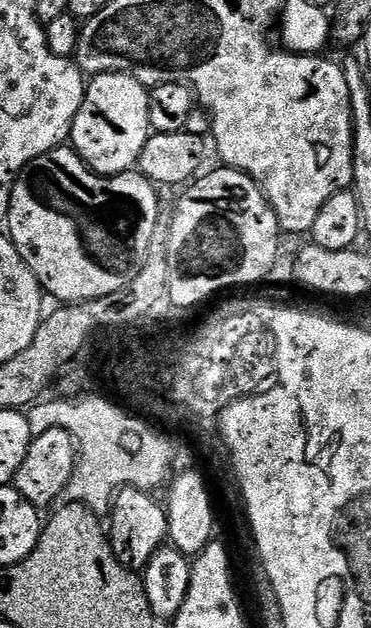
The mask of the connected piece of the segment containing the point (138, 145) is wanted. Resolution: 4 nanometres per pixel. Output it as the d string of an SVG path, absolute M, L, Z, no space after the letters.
M98 74L86 85L79 116L75 116L71 146L96 174L124 174L137 166L150 133L146 83L135 80L130 74Z

